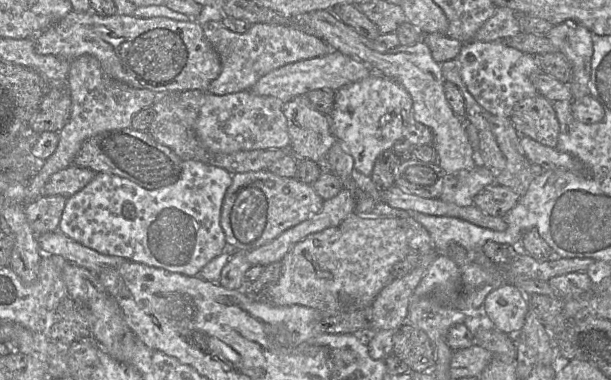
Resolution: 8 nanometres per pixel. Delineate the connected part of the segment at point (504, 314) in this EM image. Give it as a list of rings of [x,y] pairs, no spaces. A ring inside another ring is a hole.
[[[505,283],[487,295],[483,307],[495,328],[510,334],[524,326],[530,303],[517,285]]]

